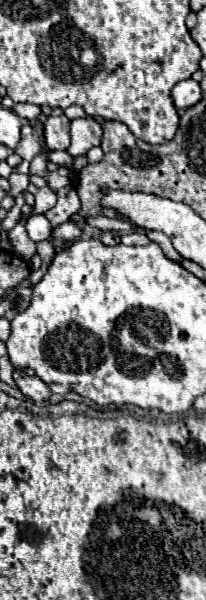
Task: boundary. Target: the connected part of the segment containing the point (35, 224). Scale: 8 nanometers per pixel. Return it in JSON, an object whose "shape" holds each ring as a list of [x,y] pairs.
{"shape":[[[32,215],[26,221],[26,231],[32,241],[44,241],[44,239],[50,239],[52,225],[44,215]]]}

